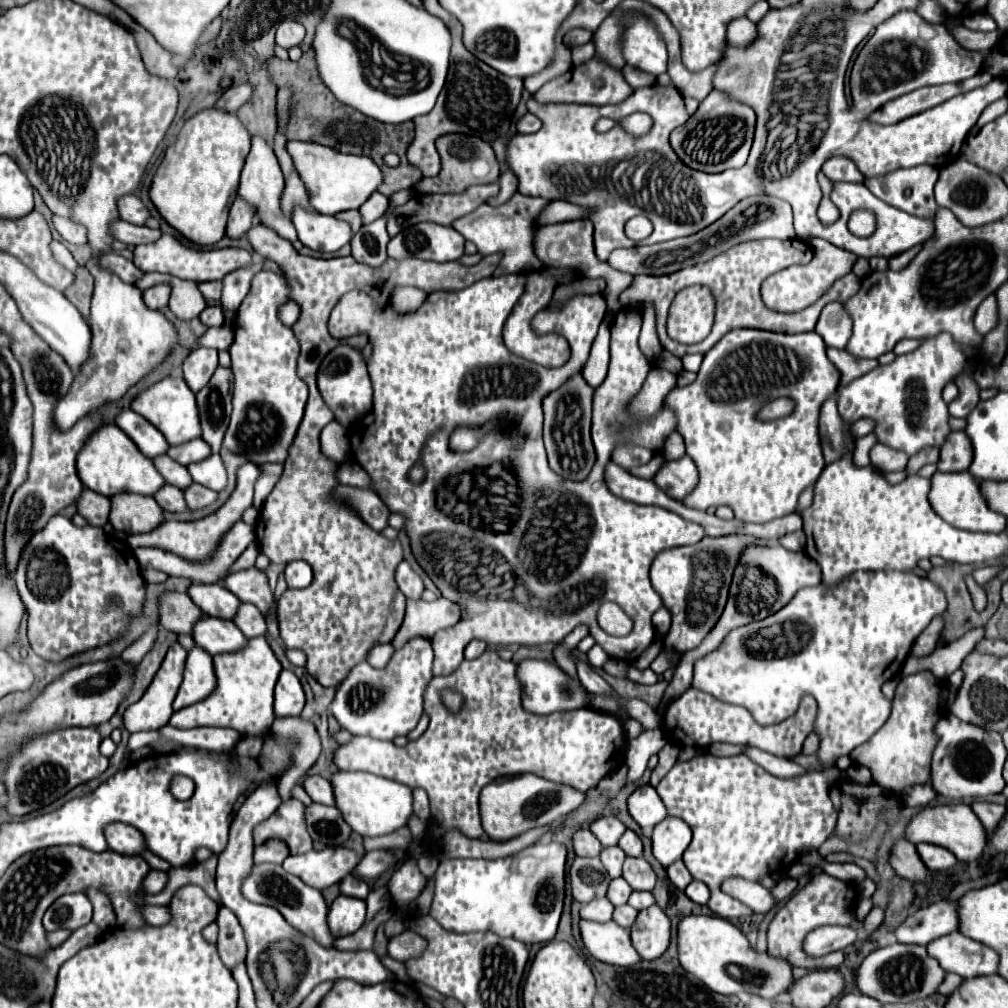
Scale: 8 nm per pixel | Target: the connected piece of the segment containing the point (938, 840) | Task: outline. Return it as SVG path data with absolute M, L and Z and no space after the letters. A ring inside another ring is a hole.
M938 804L932 808L924 808L908 822L904 836L906 836L906 840L910 840L914 844L928 842L928 844L948 848L958 858L958 862L964 862L964 864L978 860L986 846L984 826L968 804Z

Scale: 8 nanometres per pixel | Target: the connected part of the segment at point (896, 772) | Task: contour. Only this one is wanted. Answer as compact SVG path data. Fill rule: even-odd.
M924 670L912 676L904 676L896 686L892 700L892 714L884 726L862 746L850 752L852 762L866 766L872 772L872 778L884 790L900 792L914 784L926 784L930 780L930 762L932 752L938 744L934 732L936 720L942 718L940 704L940 686L932 672Z

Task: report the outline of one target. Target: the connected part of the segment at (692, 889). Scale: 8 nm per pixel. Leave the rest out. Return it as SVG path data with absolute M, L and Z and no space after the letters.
M692 880L688 886L686 886L686 896L692 900L692 902L696 902L696 904L706 904L708 902L708 888L702 884L702 882L698 882L698 880Z

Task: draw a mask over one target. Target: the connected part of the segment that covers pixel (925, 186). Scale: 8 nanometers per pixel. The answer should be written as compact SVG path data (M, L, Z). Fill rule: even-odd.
M914 166L880 178L866 178L864 186L886 204L918 218L932 218L938 210L934 200L936 180L938 170L934 166Z

